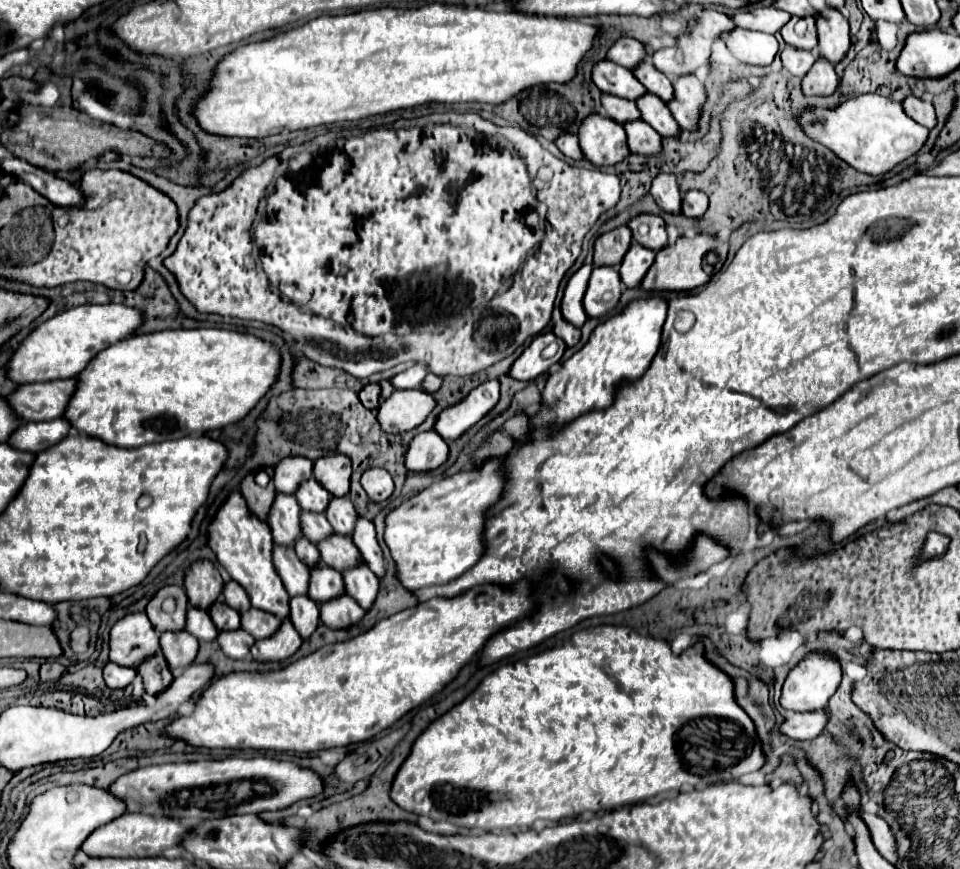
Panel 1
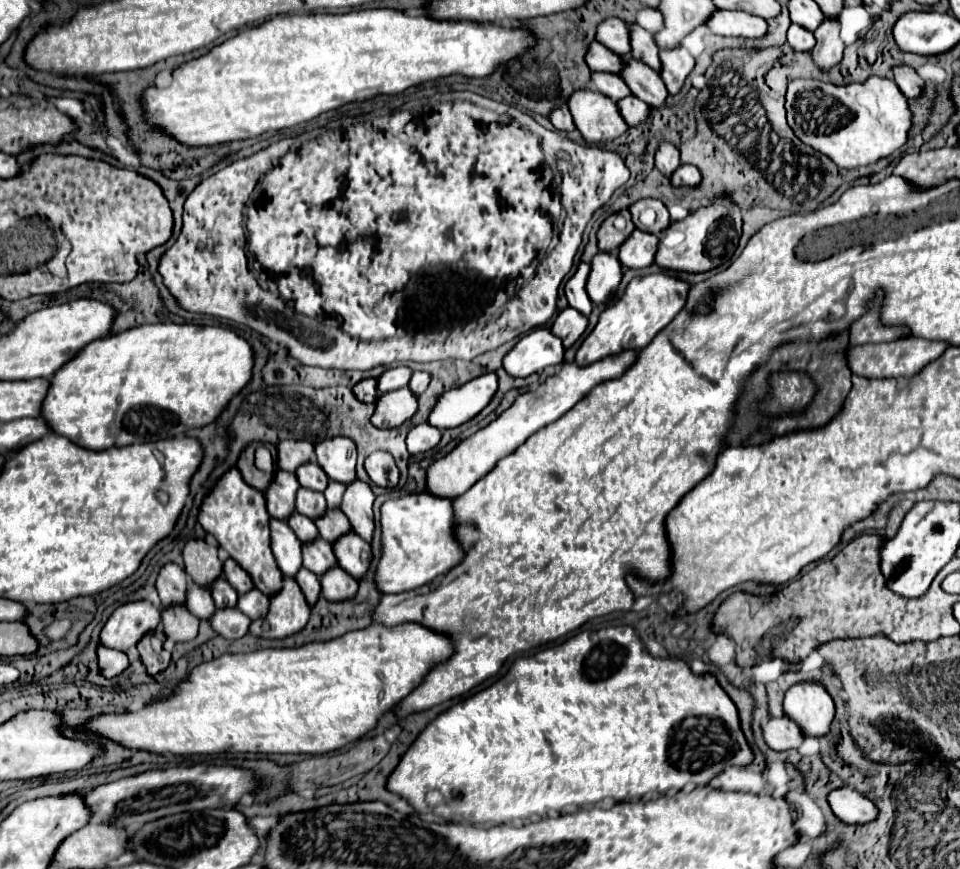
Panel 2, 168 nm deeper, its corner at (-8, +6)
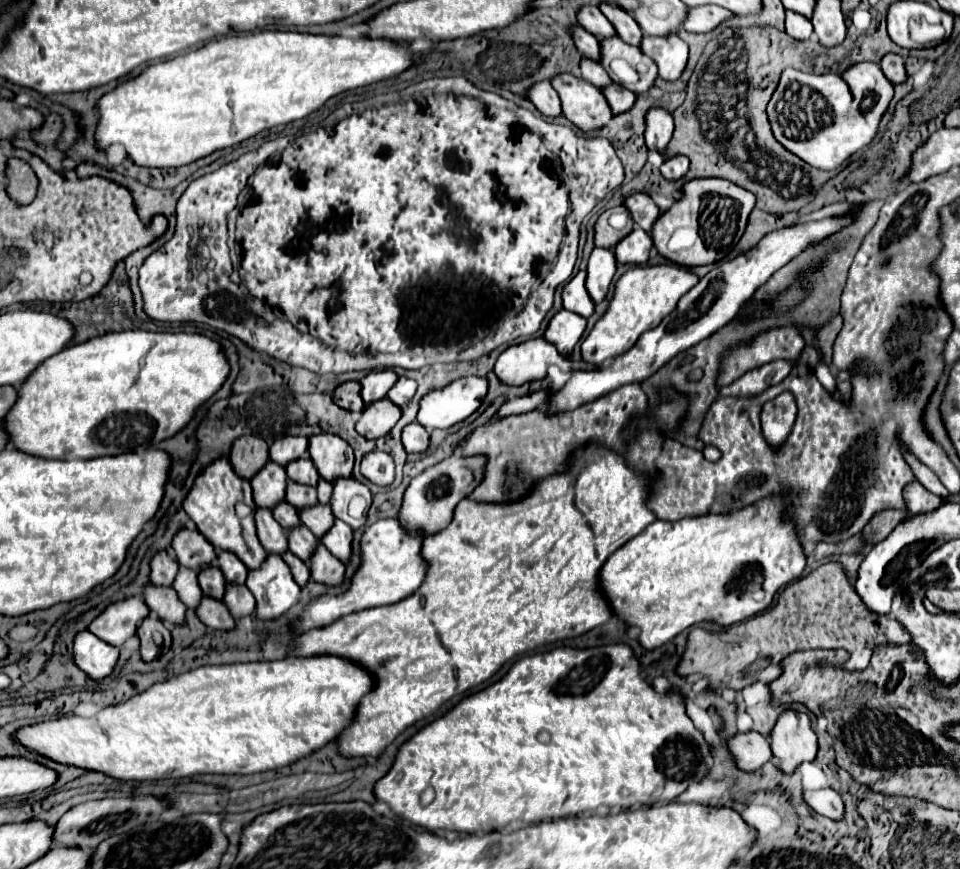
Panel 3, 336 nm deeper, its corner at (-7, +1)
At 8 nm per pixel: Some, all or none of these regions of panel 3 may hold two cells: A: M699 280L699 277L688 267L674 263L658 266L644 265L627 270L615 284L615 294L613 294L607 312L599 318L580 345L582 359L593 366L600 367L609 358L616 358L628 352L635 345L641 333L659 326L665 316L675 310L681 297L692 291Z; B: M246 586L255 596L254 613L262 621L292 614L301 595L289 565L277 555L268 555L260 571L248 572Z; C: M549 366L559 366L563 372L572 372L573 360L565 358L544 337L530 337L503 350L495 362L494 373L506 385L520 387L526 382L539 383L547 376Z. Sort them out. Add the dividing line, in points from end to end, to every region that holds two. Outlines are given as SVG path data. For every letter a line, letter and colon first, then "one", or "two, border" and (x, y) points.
A: one
B: one
C: one

